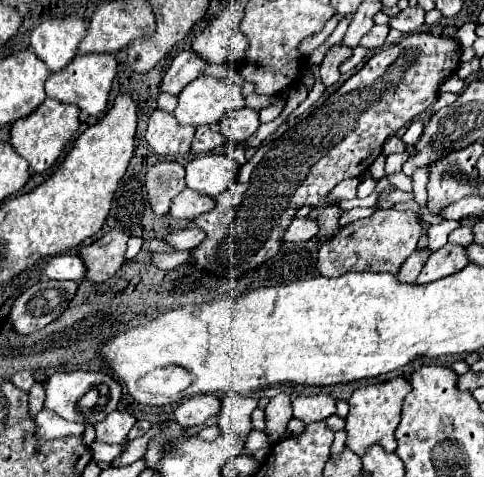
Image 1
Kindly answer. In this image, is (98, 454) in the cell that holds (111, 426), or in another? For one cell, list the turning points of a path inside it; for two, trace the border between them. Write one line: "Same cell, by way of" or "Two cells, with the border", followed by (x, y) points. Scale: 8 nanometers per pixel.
Two cells, with the border (96, 441), (107, 444), (120, 444), (121, 442), (123, 442), (123, 440), (127, 439)

